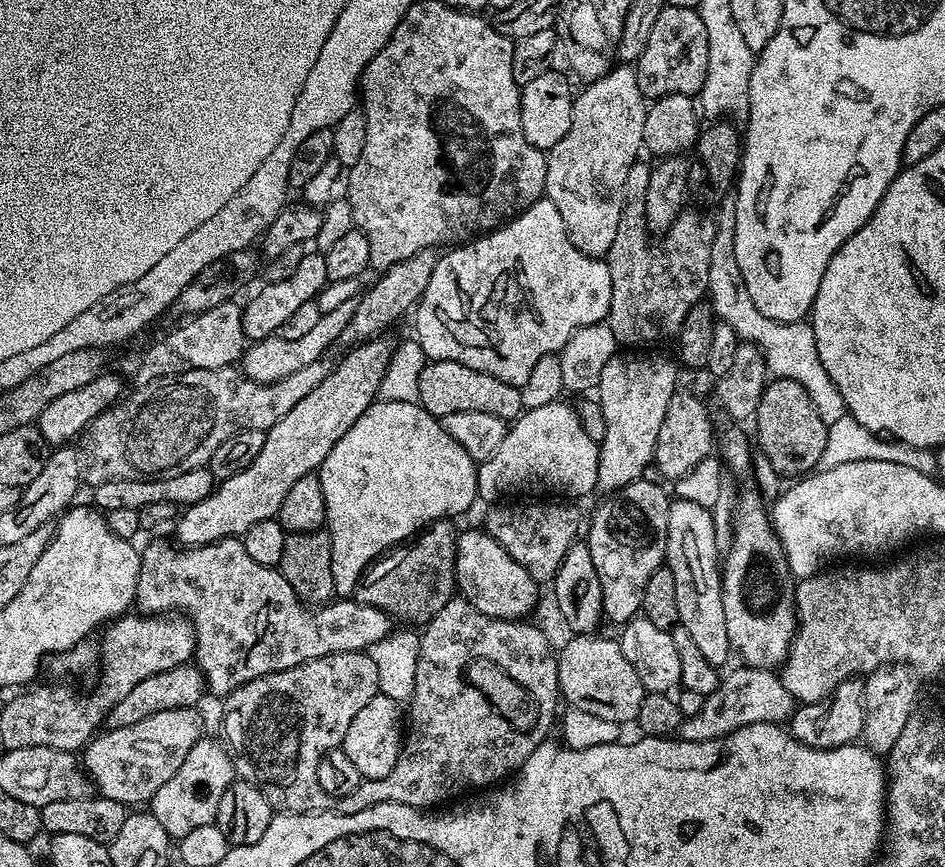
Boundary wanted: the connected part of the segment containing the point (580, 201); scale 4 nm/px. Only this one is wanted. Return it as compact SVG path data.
M613 67L605 76L591 81L584 93L577 95L572 101L572 125L562 138L562 142L547 149L548 169L546 170L547 199L558 206L558 214L566 222L570 238L576 246L588 256L607 257L610 246L614 246L614 238L618 238L618 230L624 220L624 191L628 188L628 175L636 164L636 155L645 147L644 127L648 114L649 101L636 77L635 67Z

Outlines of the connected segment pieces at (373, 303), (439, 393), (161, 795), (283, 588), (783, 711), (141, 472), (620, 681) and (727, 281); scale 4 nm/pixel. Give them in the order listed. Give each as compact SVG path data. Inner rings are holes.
M437 249L418 250L410 258L398 262L394 266L383 269L380 276L372 284L372 289L365 291L358 299L358 310L354 310L346 330L342 330L339 343L345 349L365 344L367 340L383 337L387 328L392 328L404 315L411 313L419 304L426 286L430 286L430 274L434 274L434 266L438 259Z
M434 360L425 363L418 403L431 416L437 418L454 414L458 410L482 410L484 414L498 414L498 418L511 422L525 411L522 394L517 385L502 382L502 378L494 378L494 374L474 370L462 362L453 360Z
M201 738L186 754L186 762L178 766L177 772L168 782L159 787L150 801L150 811L154 818L162 822L162 827L172 838L190 834L198 826L216 823L218 802L234 779L234 761L229 749L219 739Z
M229 538L191 546L181 546L169 540L152 540L142 548L134 604L144 614L183 614L191 620L196 631L194 660L211 695L213 692L219 698L226 698L246 682L254 682L254 678L262 678L278 670L290 670L308 660L327 656L331 651L351 654L371 650L374 642L386 638L393 631L393 617L355 598L331 601L331 624L320 613L323 611L313 610L298 598L279 570L258 566L258 562L246 554L243 539Z
M740 666L737 672L729 674L719 683L713 692L708 695L705 705L698 714L687 717L681 725L678 736L682 740L720 740L734 730L751 724L780 724L787 721L794 711L794 697L790 690L786 690L783 679L775 671L766 668Z
M331 359L315 360L303 370L290 374L290 378L282 378L269 384L254 382L236 366L186 370L182 374L163 376L149 384L141 384L135 389L137 392L129 391L123 399L98 414L98 418L94 418L94 422L88 425L87 483L89 480L89 485L95 486L114 478L161 480L186 474L186 470L205 467L214 450L218 450L218 446L222 446L226 438L242 430L267 432L274 426L274 422L279 422L285 414L290 414L290 410L294 410L294 406L298 406L298 402L302 402L302 398L306 398L310 390L318 390L320 383L332 373L333 367Z
M573 635L573 640L564 649L559 649L560 695L569 705L583 709L589 707L589 700L592 703L592 715L601 716L604 720L635 721L646 695L644 679L640 677L640 671L630 659L629 653L620 649L619 642L600 635Z
M721 223L712 247L708 292L710 293L710 303L715 309L717 317L723 323L730 325L741 341L748 340L744 342L757 346L763 352L773 377L801 382L827 381L829 372L818 352L816 334L811 323L796 320L792 324L780 324L777 320L763 316L754 306L754 302L742 287L740 263L736 260L736 247L734 246L735 237L735 227L731 223Z

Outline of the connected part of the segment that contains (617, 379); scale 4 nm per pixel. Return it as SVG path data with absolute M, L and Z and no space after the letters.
M620 350L617 356L612 356L598 372L600 393L598 399L600 408L604 412L604 439L599 441L600 465L598 466L598 488L604 494L611 494L625 488L630 482L641 479L644 472L653 463L656 454L656 443L660 438L662 424L666 418L666 410L670 406L670 398L678 391L676 384L675 359L668 356L659 356L652 350Z

